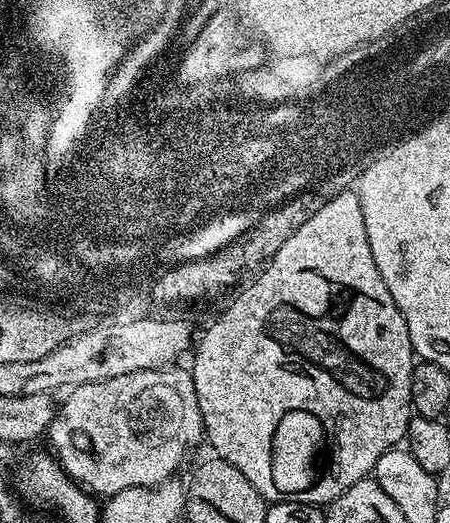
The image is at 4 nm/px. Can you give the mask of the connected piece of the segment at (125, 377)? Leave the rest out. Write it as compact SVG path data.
M167 366L165 368L149 368L148 370L136 370L132 374L120 374L116 378L108 378L100 382L88 382L81 384L75 388L69 389L65 393L66 401L57 405L54 421L50 424L48 433L49 447L52 449L53 455L61 464L64 471L74 479L75 484L82 485L83 488L89 490L95 497L109 498L115 496L120 490L128 490L132 486L144 486L145 488L155 488L157 484L171 479L175 475L174 472L186 460L186 455L197 446L203 443L204 427L202 424L202 414L200 410L200 402L196 396L196 386L194 385L193 375L189 371L181 372L181 367Z

